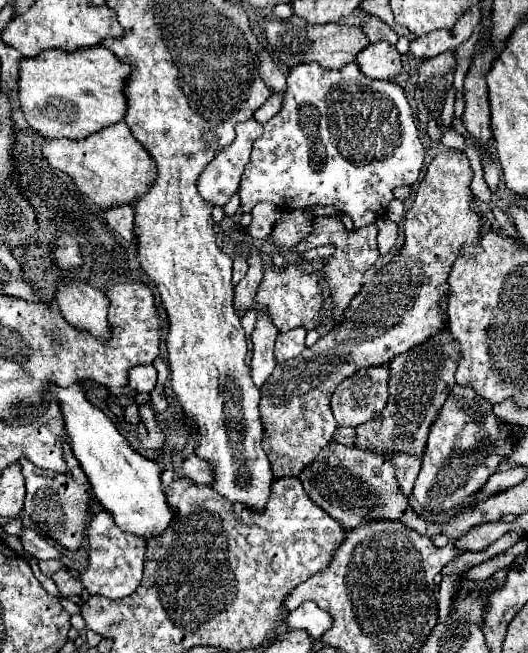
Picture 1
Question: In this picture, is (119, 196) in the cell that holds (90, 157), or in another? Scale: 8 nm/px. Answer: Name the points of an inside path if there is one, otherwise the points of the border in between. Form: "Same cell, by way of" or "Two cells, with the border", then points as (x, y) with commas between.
Same cell, by way of (105, 179)

